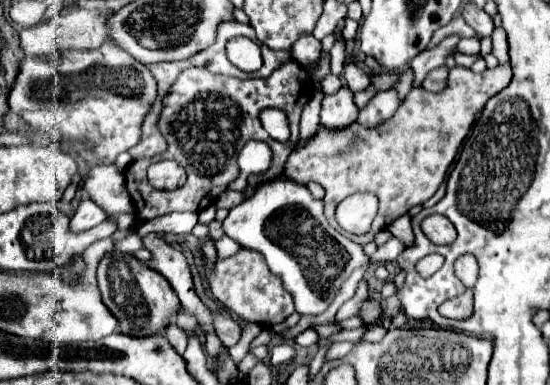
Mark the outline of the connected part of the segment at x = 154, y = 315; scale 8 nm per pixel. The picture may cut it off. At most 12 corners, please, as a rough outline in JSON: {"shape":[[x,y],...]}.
{"shape":[[120,250],[98,288],[124,334],[158,334],[180,310],[170,282]]}

